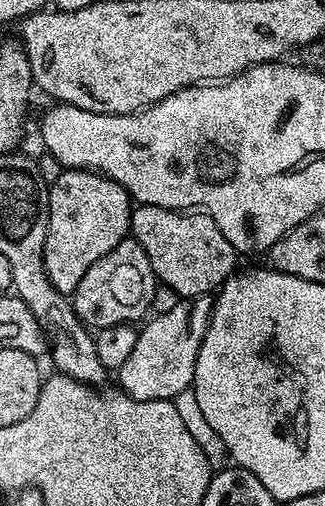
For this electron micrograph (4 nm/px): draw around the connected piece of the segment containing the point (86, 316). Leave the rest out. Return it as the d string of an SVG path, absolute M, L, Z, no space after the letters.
M127 239L116 243L104 259L96 259L96 263L88 267L84 279L80 279L80 287L76 287L72 294L74 310L83 325L94 331L118 324L138 323L151 312L154 285L156 278L148 255L144 255L144 247L140 247L138 241Z

